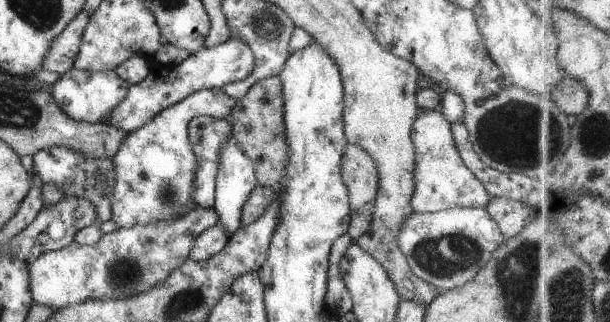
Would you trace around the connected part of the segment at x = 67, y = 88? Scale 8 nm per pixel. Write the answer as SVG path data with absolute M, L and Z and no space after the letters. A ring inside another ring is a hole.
M73 67L61 75L52 85L52 96L56 104L73 120L88 124L106 123L111 112L122 103L129 84L123 81L115 70L109 72L84 72Z

